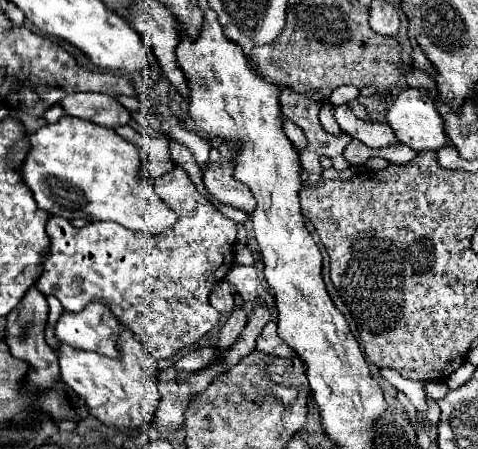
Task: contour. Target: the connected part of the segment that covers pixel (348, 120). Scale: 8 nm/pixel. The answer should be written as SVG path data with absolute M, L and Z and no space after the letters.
M347 105L335 107L335 119L343 131L351 133L355 139L359 139L361 143L365 143L371 149L383 149L383 147L391 147L391 145L399 143L395 131L389 125L373 123L373 121L365 123L361 119L357 119Z

